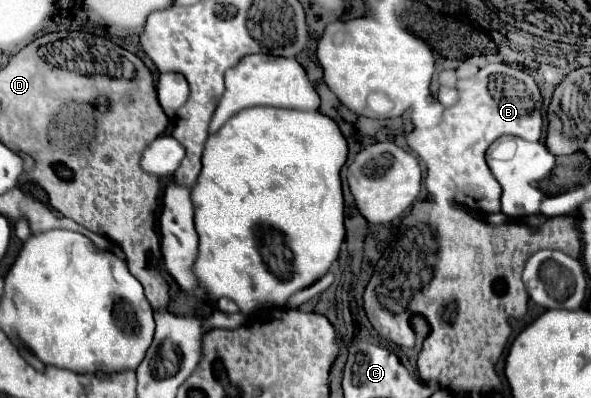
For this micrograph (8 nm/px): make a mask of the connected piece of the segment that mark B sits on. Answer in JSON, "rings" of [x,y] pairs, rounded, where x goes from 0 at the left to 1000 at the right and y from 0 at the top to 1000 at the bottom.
{"rings":[[[854,158],[821,163],[804,193],[777,204],[773,229],[777,254],[753,274],[750,304],[736,324],[702,324],[689,339],[689,359],[723,415],[719,465],[729,490],[750,490],[766,510],[834,535],[848,520],[848,465],[821,415],[821,379],[848,339],[912,354],[919,334],[919,244],[898,188]]]}

